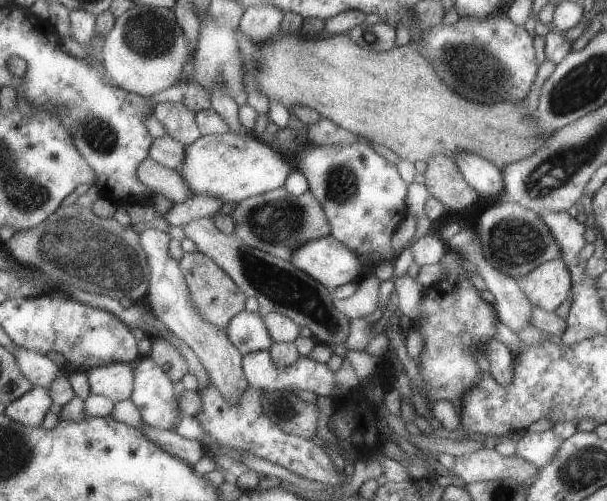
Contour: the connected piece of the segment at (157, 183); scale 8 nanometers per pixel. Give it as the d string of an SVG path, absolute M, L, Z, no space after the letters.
M147 157L138 166L137 176L152 191L161 193L166 198L175 199L175 203L186 201L194 195L178 170L170 169L151 157Z

